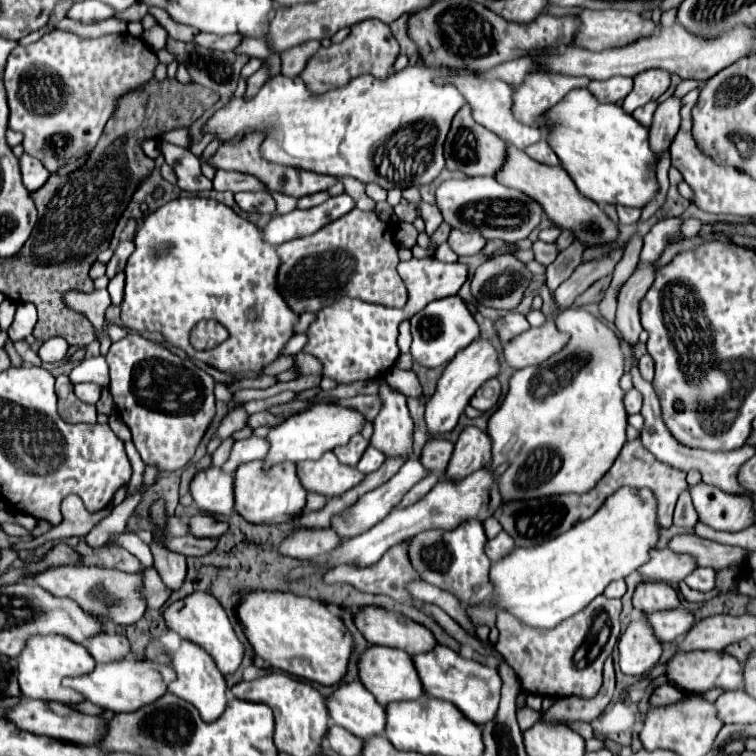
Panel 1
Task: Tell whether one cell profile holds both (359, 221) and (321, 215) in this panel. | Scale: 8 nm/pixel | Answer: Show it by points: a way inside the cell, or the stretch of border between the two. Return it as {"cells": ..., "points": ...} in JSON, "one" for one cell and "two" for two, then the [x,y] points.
{"cells":"two","points":[[277,247],[284,242],[315,234],[324,226],[346,216],[355,207]]}

